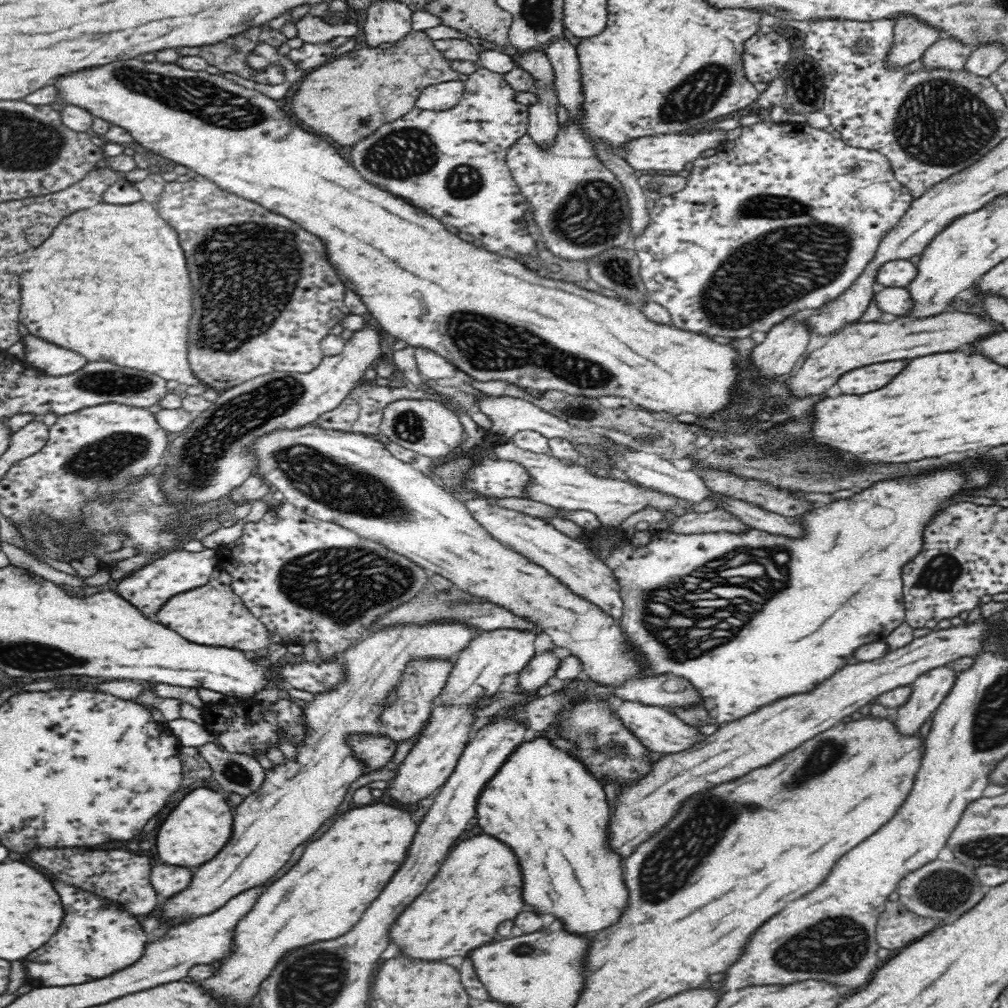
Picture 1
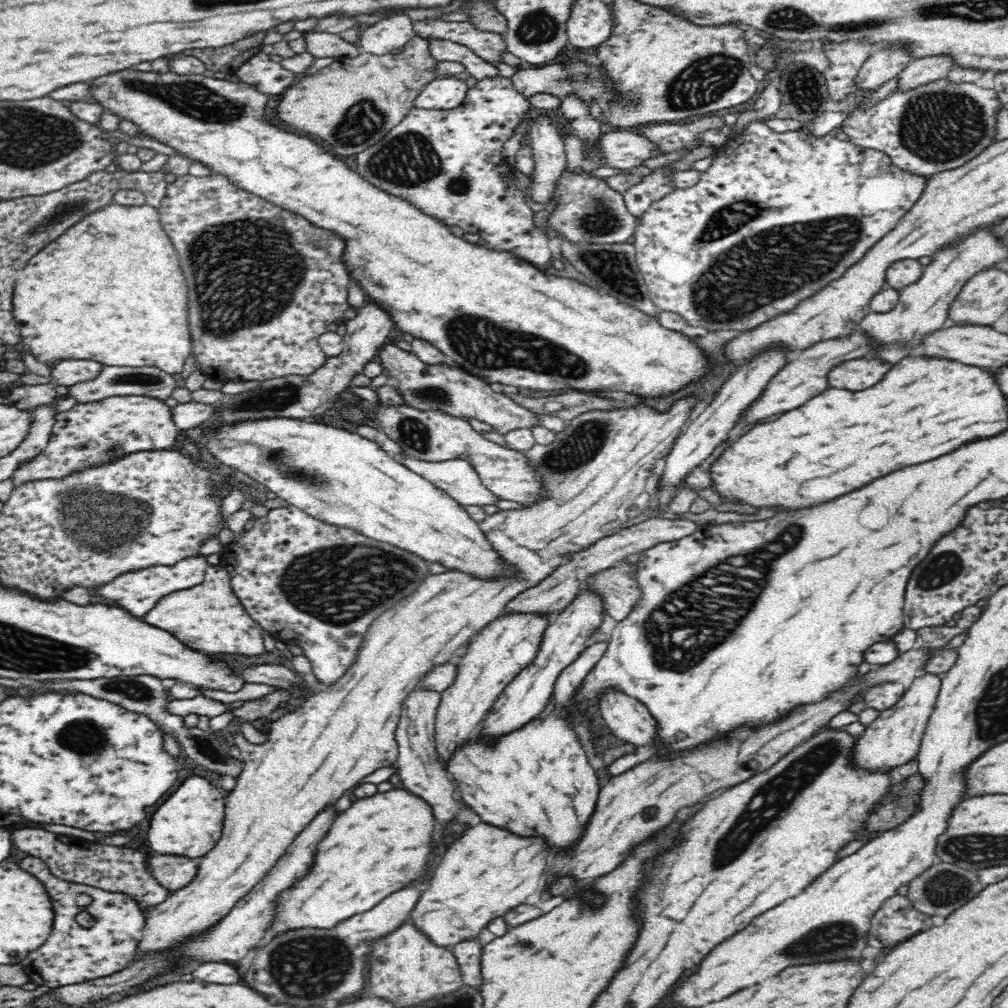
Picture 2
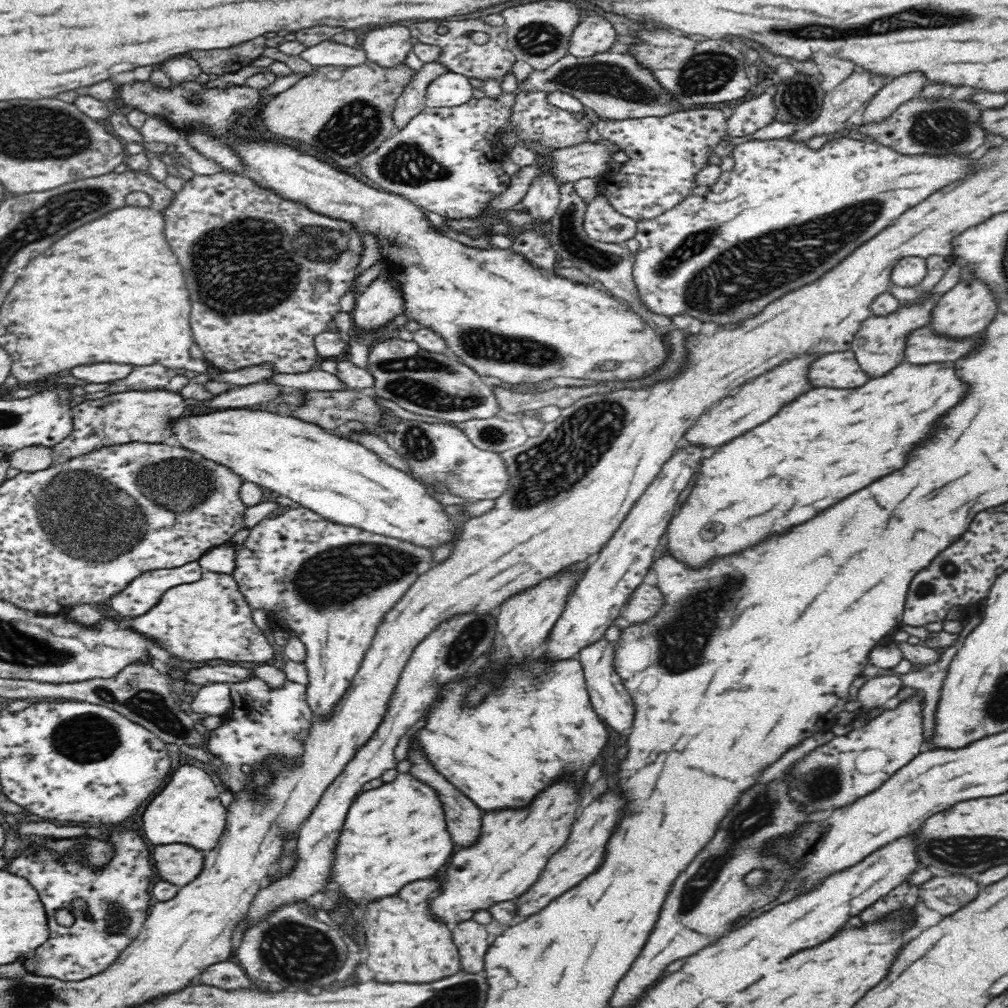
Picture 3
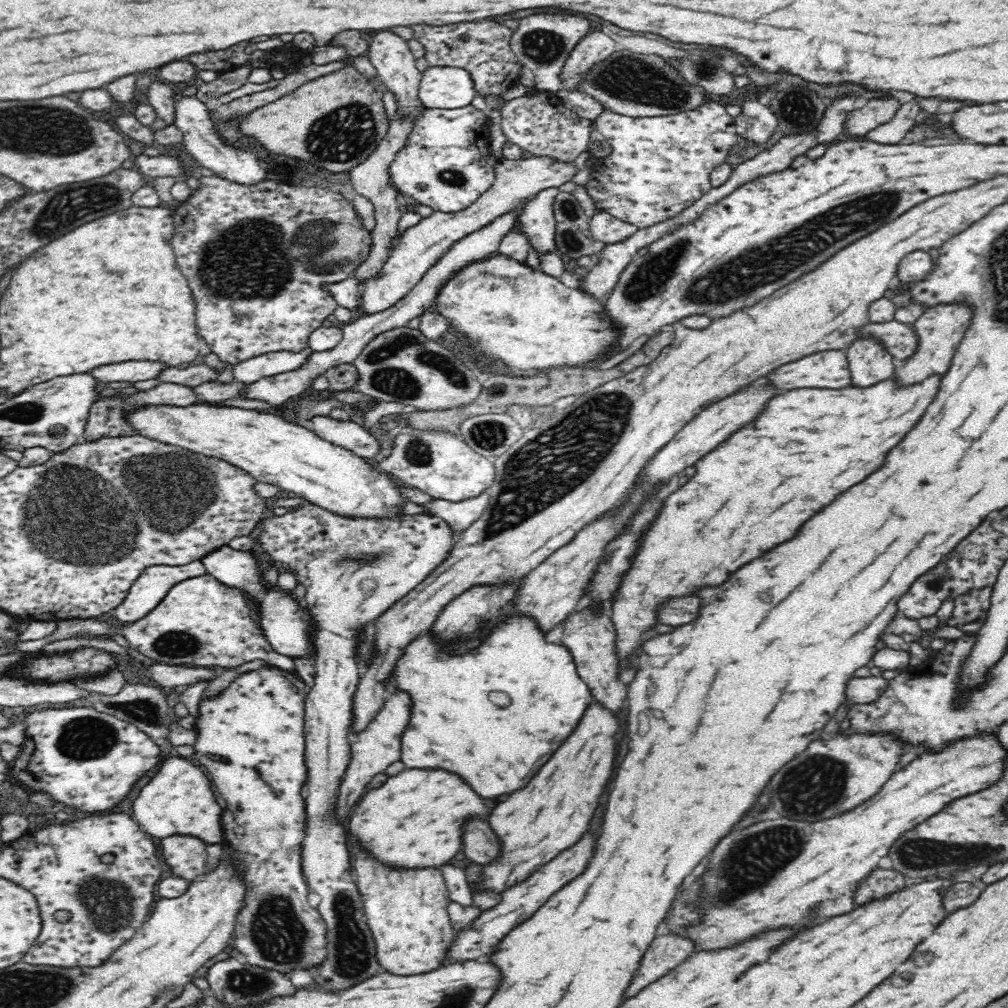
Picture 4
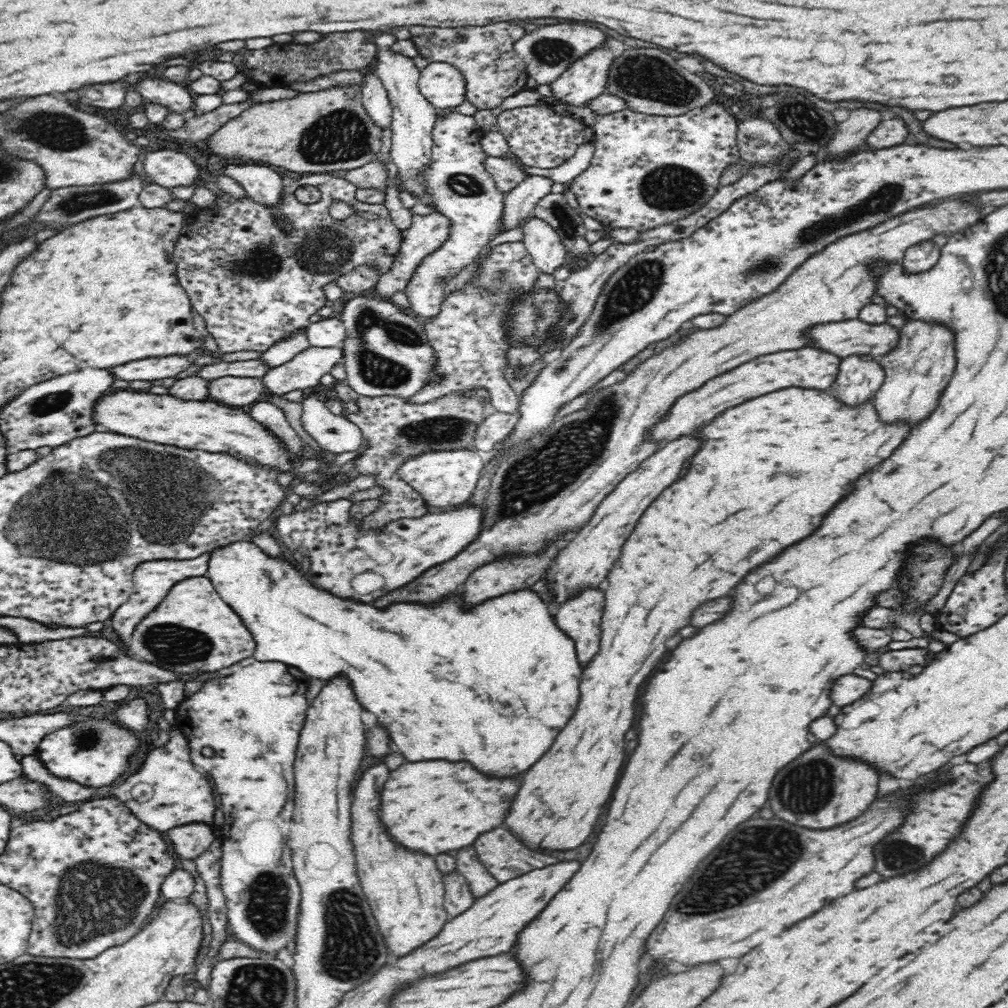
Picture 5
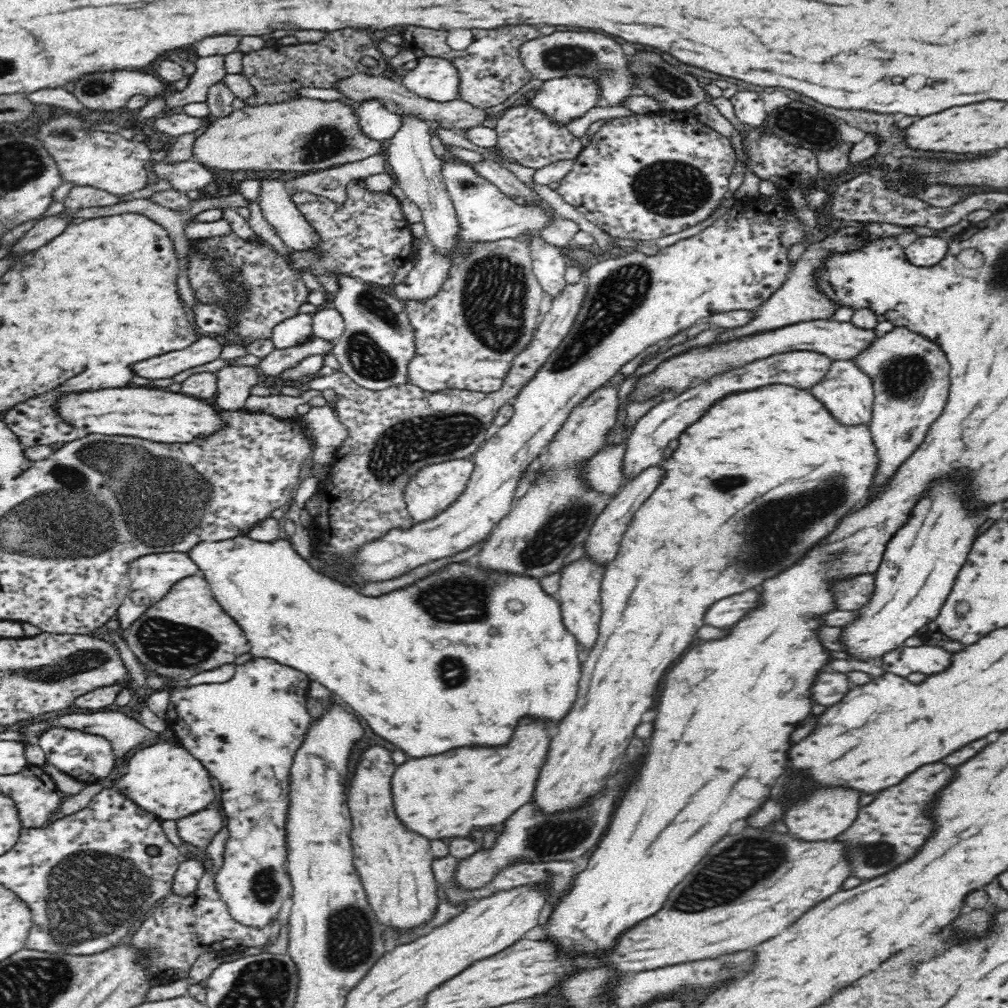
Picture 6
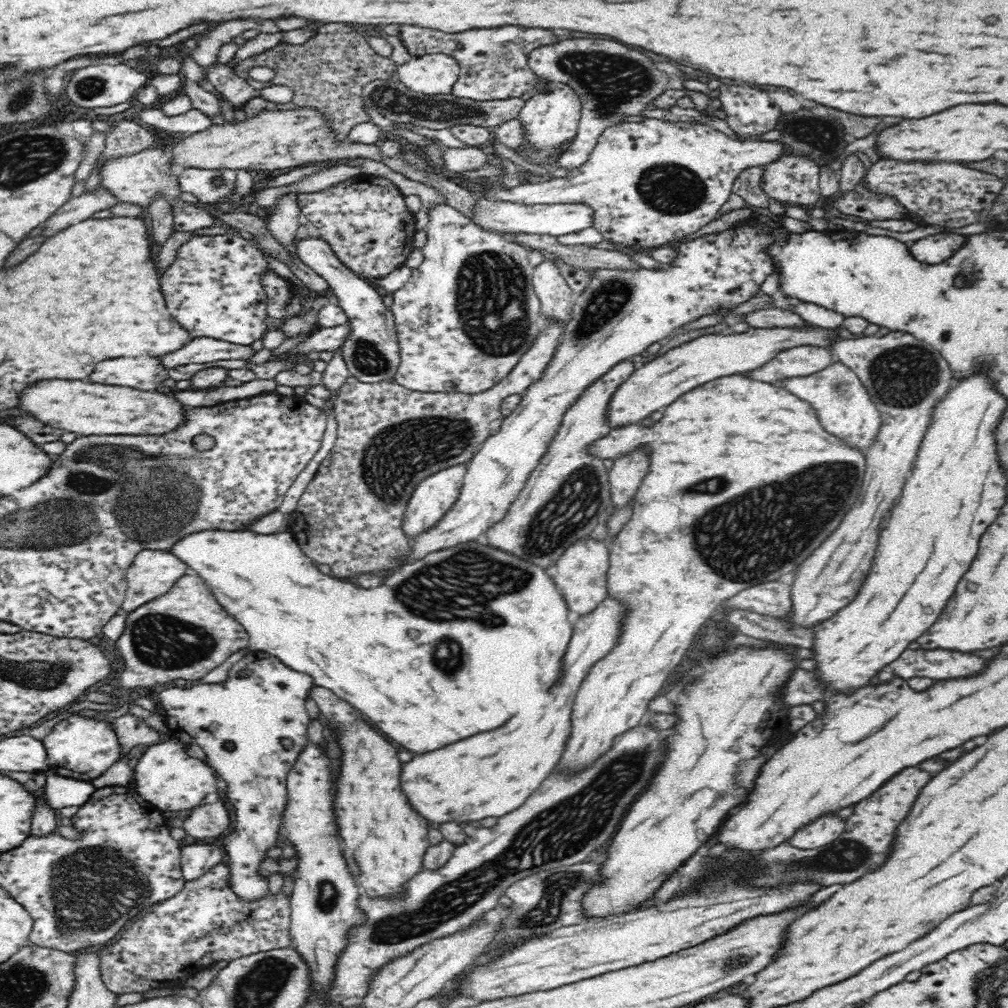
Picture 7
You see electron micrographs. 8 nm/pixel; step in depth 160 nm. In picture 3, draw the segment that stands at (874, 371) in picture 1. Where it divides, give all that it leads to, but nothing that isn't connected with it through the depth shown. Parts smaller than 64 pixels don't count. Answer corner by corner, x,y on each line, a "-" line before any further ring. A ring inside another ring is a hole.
850,351
826,353
811,363
808,380
812,386
838,386
838,388
854,388
862,386
868,376
860,370
854,353

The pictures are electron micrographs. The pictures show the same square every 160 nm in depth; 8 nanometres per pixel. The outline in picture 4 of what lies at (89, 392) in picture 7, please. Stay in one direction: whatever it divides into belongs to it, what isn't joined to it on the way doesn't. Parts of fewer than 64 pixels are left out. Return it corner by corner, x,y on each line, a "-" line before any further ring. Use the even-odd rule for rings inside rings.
198,402
184,408
178,406
144,406
132,410
126,418
134,434
140,435
164,444
179,446
180,448
212,456
229,462
246,471
259,482
276,484
282,490
294,492
300,498
308,500
322,509
326,509
343,516
354,518
392,518
398,516
397,508
406,498
402,498
394,484
394,476
374,469
372,461
354,455
352,451
336,446
326,439
322,439
310,430
302,427
280,415
265,413
260,410
250,410
239,407
208,404

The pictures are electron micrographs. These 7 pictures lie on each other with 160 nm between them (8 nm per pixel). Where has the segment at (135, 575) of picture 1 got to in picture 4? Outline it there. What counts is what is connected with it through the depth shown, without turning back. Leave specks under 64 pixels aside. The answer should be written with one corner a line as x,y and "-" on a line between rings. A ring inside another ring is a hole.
201,560
182,566
148,566
134,581
124,602
114,609
115,616
122,623
136,622
154,610
174,584
206,574
206,567

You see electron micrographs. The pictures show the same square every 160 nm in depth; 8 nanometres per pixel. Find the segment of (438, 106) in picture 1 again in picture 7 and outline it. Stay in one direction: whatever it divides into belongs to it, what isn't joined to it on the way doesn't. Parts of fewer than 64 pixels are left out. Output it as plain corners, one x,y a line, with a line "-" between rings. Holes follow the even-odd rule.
442,53
412,56
408,62
397,65
394,79
402,81
410,90
422,94
450,94
459,77
460,65
455,58

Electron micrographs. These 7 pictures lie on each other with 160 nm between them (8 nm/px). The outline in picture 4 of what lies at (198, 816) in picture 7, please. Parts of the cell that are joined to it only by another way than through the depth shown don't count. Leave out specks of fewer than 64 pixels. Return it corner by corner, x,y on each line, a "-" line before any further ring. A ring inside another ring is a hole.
174,834
160,840
162,856
172,868
173,875
190,882
205,873
208,858
206,846
208,844
201,838
189,834

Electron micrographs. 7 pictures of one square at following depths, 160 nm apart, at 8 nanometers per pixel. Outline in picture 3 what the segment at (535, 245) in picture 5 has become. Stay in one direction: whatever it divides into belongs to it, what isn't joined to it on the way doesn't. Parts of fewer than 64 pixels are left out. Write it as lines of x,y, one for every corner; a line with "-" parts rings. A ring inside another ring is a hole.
542,175
534,179
522,200
524,208
531,216
531,226
550,222
560,202
560,186
552,175

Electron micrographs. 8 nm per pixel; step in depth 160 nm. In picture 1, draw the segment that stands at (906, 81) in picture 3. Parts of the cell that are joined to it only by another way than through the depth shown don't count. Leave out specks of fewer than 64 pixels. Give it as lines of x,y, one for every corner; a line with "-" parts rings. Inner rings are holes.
940,38
922,54
920,58
921,68
926,71
938,69
962,70
973,49
966,44
956,42
956,40

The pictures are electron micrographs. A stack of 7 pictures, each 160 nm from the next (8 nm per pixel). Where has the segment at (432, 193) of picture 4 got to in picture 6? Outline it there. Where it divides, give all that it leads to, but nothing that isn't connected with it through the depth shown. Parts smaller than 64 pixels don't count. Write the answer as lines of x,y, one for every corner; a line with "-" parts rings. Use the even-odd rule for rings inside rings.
443,163
441,173
459,220
459,228
462,229
462,245
479,241
493,242
502,238
521,240
521,235
532,238
556,219
557,214
546,205
535,202
517,204
494,186
494,183
476,175
474,169
466,163
-
425,238
415,240
414,250
420,255
420,262
403,281
394,286
394,298
398,301
426,301
434,297
442,282
448,278
451,265
447,258
439,256
433,245

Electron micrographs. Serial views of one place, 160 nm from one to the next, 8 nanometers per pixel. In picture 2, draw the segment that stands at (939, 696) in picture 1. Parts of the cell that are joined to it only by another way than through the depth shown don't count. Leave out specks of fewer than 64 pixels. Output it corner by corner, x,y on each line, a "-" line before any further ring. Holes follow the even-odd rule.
924,673
905,689
904,696
892,708
880,711
880,716
872,722
855,740
852,750
852,760
862,770
870,772
886,772
898,766
904,766
911,760
916,760
922,744
922,738
929,717
934,711
934,704
940,690
940,677
937,674

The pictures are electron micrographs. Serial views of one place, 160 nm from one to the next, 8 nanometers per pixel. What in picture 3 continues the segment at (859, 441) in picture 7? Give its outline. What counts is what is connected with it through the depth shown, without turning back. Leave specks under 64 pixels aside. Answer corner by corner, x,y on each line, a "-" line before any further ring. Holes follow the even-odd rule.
932,296
932,298
928,298
926,302
922,302
920,305
901,306
898,310
885,317
872,315
862,321
852,341
851,351
856,357
859,368
862,368
864,373
868,374
868,378
878,378
878,376
894,370
896,366
904,362
903,354
904,348
906,348
908,332
928,325
928,322
930,322
930,310
934,308
940,298
940,296

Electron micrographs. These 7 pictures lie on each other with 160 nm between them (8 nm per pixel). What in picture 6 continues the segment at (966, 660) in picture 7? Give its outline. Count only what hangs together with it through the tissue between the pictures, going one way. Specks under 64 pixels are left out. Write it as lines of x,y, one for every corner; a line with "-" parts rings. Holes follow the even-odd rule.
923,644
916,647
900,645
892,652
885,654
880,662
885,672
906,677
912,672
920,674
938,674
950,666
952,654
941,646

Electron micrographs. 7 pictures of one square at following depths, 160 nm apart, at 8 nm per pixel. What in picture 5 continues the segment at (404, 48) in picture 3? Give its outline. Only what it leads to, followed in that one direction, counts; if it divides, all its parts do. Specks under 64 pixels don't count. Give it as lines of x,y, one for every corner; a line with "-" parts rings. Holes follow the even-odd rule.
387,32
382,33
374,41
377,46
376,74
383,82
393,108
389,158
398,168
396,180
400,184
400,189
408,191
422,204
430,207
432,213
440,213
435,202
429,196
429,192
427,192
427,180
423,175
433,157
432,131
437,121
436,114
438,110
420,93
418,88
420,70
414,65
412,59
390,50
390,46
397,41
398,37
398,33
390,34
390,32

